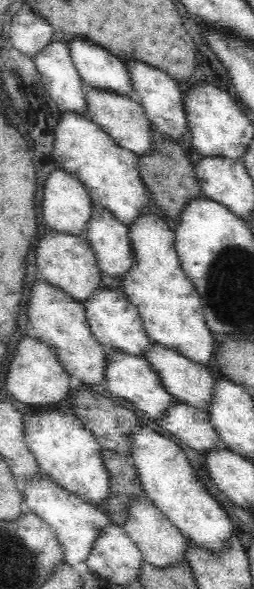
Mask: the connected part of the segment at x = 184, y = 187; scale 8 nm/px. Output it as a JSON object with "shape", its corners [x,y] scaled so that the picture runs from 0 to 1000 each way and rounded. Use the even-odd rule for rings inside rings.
{"shape":[[[594,211],[587,217],[591,250],[543,268],[543,292],[567,307],[591,341],[665,368],[697,368],[728,345],[791,331],[795,324],[776,302],[764,301],[764,284],[744,273],[744,263],[673,233],[618,222]]]}

